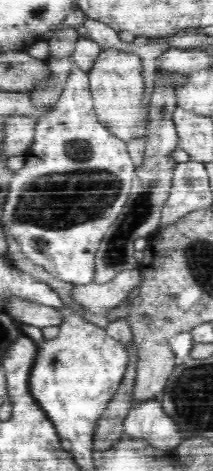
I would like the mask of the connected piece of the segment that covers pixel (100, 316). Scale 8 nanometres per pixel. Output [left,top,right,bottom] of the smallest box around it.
[69,269,143,329]

